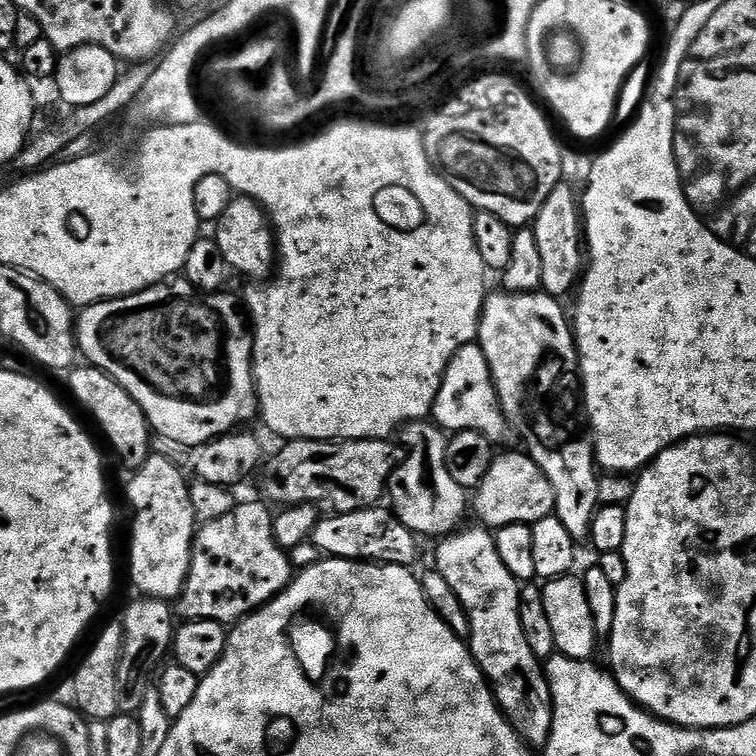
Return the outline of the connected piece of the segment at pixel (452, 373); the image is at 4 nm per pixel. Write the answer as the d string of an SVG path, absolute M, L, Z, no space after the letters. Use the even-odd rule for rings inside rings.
M479 343L462 346L454 358L450 358L450 366L446 366L442 386L432 407L431 419L437 428L448 434L477 432L493 442L499 442L504 435L509 435L510 425L492 382L490 364L486 362L486 354Z

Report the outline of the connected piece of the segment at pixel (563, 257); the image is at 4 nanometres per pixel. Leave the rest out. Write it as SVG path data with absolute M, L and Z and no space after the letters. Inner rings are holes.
M567 182L550 190L550 196L542 202L542 210L538 210L531 227L534 238L538 238L538 255L542 257L541 289L550 296L564 298L568 291L571 293L577 287L582 276L582 208L577 193L576 196L572 193Z

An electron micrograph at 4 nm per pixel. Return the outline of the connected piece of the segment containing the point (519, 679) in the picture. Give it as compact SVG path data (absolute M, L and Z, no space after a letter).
M483 526L476 528L461 527L450 536L445 536L439 541L436 548L435 571L446 578L450 590L458 594L458 602L468 615L467 643L472 650L472 657L476 665L484 671L484 679L488 681L492 695L496 698L496 705L500 707L500 713L510 722L510 726L520 736L520 739L533 750L543 749L550 738L552 729L552 695L548 689L548 679L544 677L541 661L536 659L534 650L526 642L526 634L522 634L522 622L520 621L520 589L521 581L506 570L502 558L498 558L498 546L495 535Z

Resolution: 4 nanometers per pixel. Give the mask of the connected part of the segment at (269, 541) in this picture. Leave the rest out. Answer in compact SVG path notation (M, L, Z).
M256 500L249 504L237 503L236 507L230 510L230 514L197 527L196 537L192 540L188 577L180 595L174 601L175 615L181 621L208 620L218 621L225 626L235 625L245 616L258 611L263 604L269 604L283 588L292 583L294 567L289 560L289 553L280 547L272 530L273 509L267 503Z

